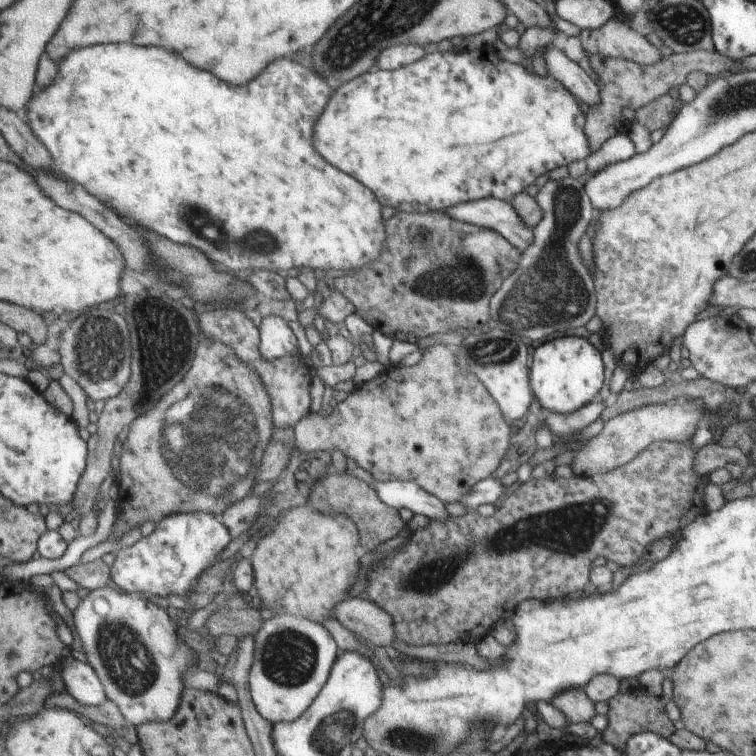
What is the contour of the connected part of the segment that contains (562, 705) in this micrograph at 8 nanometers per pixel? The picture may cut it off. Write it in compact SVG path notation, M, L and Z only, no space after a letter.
M567 690L551 700L551 704L563 712L565 725L561 730L565 730L570 724L589 724L591 718L595 716L595 706L581 690Z

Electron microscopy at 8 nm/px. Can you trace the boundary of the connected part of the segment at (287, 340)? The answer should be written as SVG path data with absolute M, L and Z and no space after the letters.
M269 315L262 318L261 352L269 359L299 355L297 340L287 326L287 321L279 316Z

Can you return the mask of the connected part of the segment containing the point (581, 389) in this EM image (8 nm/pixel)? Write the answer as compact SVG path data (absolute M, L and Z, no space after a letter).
M566 335L534 349L529 384L532 385L533 396L537 396L537 402L546 412L571 414L595 398L603 384L603 374L601 354L587 339Z

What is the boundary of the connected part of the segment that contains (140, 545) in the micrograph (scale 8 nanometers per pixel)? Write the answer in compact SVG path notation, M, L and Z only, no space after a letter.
M175 514L156 525L155 530L131 547L119 550L109 568L113 586L125 592L142 595L170 595L186 598L196 585L199 575L220 560L223 548L231 542L231 530L212 514Z

